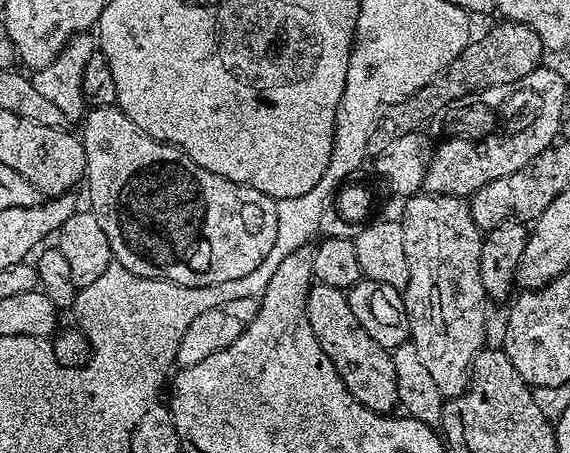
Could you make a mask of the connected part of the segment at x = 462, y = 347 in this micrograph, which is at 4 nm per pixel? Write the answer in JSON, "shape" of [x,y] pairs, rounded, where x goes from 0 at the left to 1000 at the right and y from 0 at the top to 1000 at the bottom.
{"shape":[[[732,426],[711,448],[716,450],[700,490],[712,532],[712,576],[719,585],[719,620],[705,645],[723,728],[719,755],[726,770],[733,770],[737,795],[747,804],[761,850],[768,850],[768,868],[788,883],[819,863],[828,799],[853,757],[849,737],[856,731],[860,662],[853,638],[846,638],[846,512],[839,497],[832,497],[821,448],[809,433]]]}

